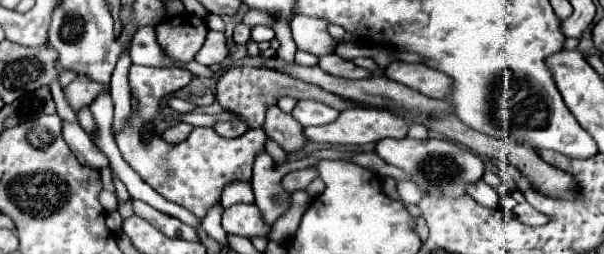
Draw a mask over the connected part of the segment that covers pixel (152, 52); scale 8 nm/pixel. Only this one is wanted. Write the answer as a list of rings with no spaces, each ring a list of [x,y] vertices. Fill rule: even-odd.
[[[141,26],[131,40],[131,60],[143,66],[171,66],[171,60],[157,44],[155,26]]]

